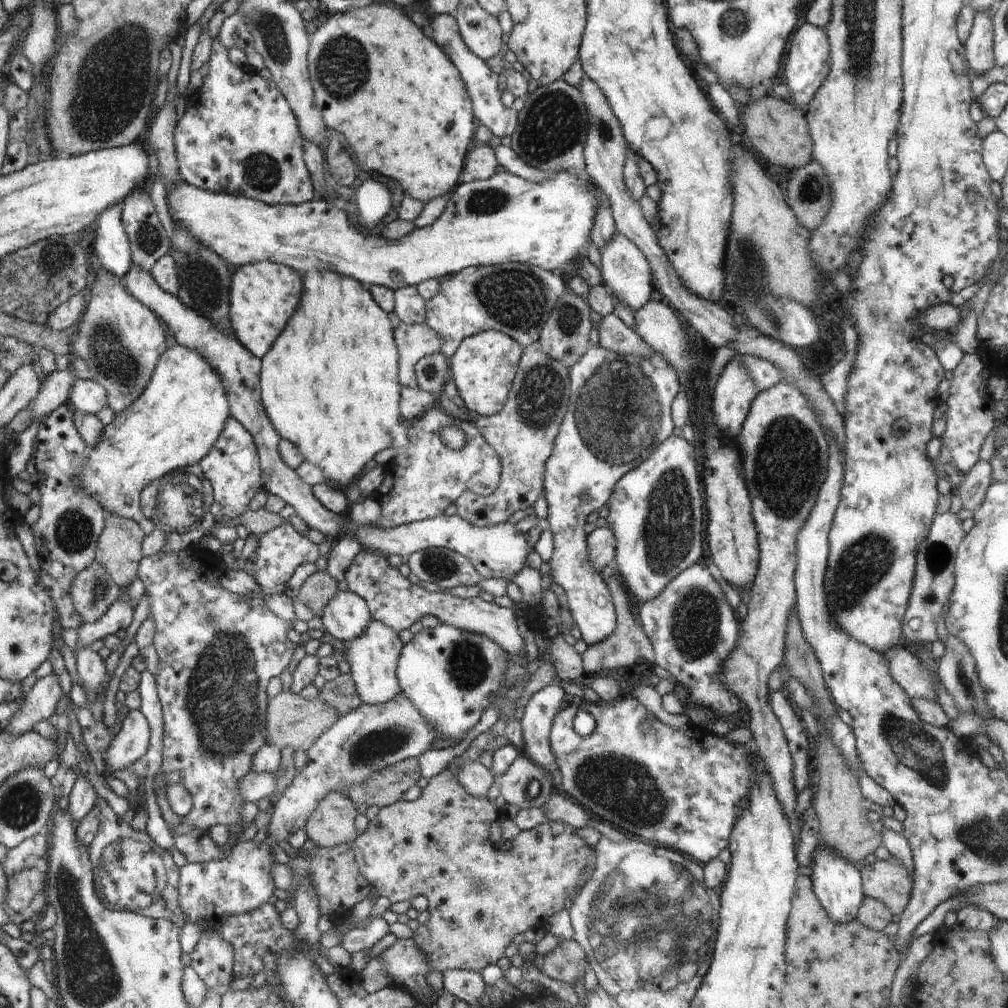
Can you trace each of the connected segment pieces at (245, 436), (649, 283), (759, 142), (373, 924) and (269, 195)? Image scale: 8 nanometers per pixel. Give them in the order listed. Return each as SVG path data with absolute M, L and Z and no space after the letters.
M232 416L226 420L216 444L197 464L211 483L215 502L222 506L221 515L231 519L245 514L254 494L261 488L257 449L252 436Z
M616 231L612 240L604 244L600 260L603 285L612 292L612 296L629 306L633 312L640 310L650 301L654 288L652 268L644 254L626 236Z
M774 94L764 96L752 104L745 104L741 120L750 144L772 165L794 171L812 161L809 122L806 122L805 112L798 110L790 102Z
M372 916L362 923L363 927L353 928L345 935L341 946L349 953L371 949L374 944L390 933L387 922L381 916Z
M212 38L208 73L203 85L187 98L186 110L174 133L176 157L181 180L214 194L244 196L268 205L300 205L317 198L302 154L302 136L298 120L286 98L272 79L265 80L249 67L232 64L228 48Z

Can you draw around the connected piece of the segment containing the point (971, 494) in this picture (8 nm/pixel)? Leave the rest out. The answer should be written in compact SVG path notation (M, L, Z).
M979 459L962 479L955 494L960 496L962 508L976 511L984 501L988 488L993 484L992 465Z

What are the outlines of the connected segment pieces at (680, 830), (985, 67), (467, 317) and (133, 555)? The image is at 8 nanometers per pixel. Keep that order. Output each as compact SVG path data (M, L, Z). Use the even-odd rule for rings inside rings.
M622 698L620 701L615 700L612 703L601 700L597 703L591 703L590 701L584 700L581 706L576 706L576 708L570 706L570 708L560 710L554 716L549 740L549 746L552 756L554 756L556 768L562 774L562 785L558 789L568 794L568 797L571 796L573 799L576 799L575 803L586 809L592 816L595 816L604 823L611 824L614 828L627 834L631 838L642 839L646 843L664 846L668 849L678 851L686 854L686 856L701 866L706 865L710 860L718 858L721 850L728 848L728 840L730 840L734 822L740 818L742 804L746 804L746 800L748 800L746 796L748 796L750 788L756 782L756 770L754 770L756 768L756 757L753 755L753 751L749 749L749 745L729 743L724 736L716 736L716 734L712 734L712 732L702 727L689 725L688 728L676 732L676 730L672 730L664 722L660 722L656 716L653 716L653 720L648 723L648 727L646 729L642 728L648 713L650 712L634 698ZM580 712L589 712L596 721L596 729L588 736L580 736L580 734L574 731L573 721L575 716Z
M987 10L975 12L973 28L964 45L970 74L988 74L996 67L992 22L993 18L988 16Z
M530 264L464 268L439 280L438 294L425 304L425 324L442 338L440 353L447 359L454 356L462 340L488 330L503 333L524 348L539 341L542 328L564 290L561 273Z
M112 512L106 518L96 544L95 561L106 570L118 588L130 587L138 578L138 566L144 558L142 542L145 537L134 520Z

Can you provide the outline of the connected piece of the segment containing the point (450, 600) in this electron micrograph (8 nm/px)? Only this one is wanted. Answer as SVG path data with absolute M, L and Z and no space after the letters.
M368 548L358 552L352 566L346 572L345 579L348 591L360 596L366 602L372 619L382 622L386 628L392 628L396 634L410 629L412 624L419 622L422 616L431 614L448 626L496 640L496 644L500 644L506 652L514 654L514 656L527 656L528 651L529 655L534 656L534 642L512 609L485 602L480 596L463 600L451 595L448 591L445 593L427 592L411 584L398 569L390 568L386 557L378 552L372 552Z

